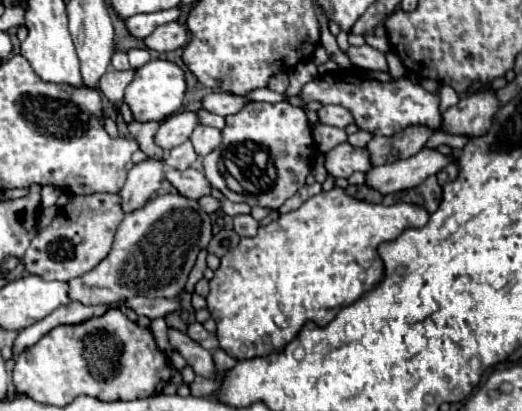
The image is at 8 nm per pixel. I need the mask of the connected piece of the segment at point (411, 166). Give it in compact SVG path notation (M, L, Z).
M420 150L416 156L396 160L384 166L370 168L366 172L366 186L380 194L394 194L420 186L428 176L436 174L454 158L440 154L438 150Z

